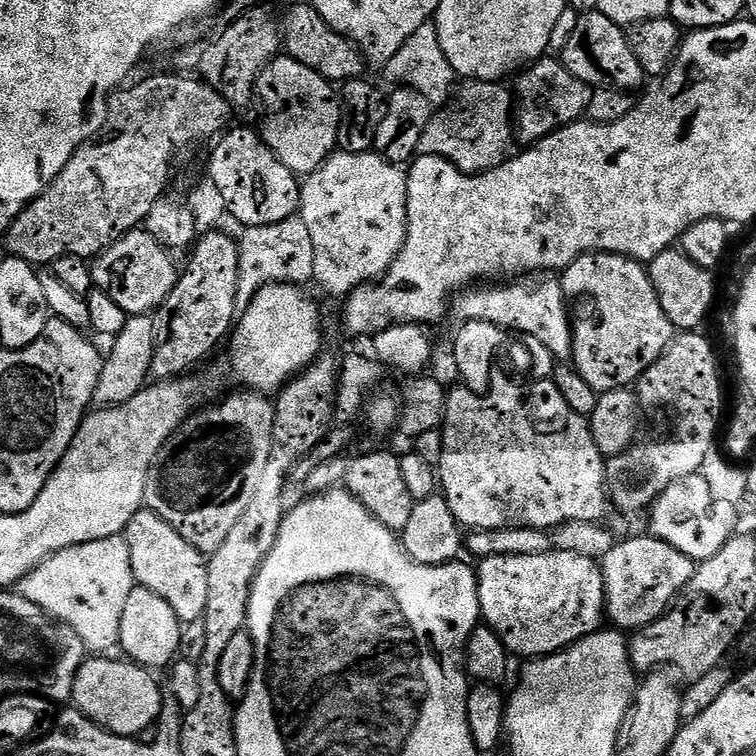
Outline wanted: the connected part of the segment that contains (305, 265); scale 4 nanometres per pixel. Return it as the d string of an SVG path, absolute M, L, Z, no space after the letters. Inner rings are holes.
M298 214L284 219L280 223L272 223L270 226L244 228L242 238L239 237L237 248L239 250L238 262L238 295L235 299L235 314L239 318L249 309L250 302L258 290L266 285L287 283L302 286L311 283L315 276L314 272L314 246L311 243L310 230L306 222Z

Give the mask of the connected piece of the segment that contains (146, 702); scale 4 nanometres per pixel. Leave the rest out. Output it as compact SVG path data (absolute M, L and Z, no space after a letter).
M88 658L74 678L72 700L75 707L100 727L120 736L136 738L140 732L159 721L162 706L162 684L149 669L127 659Z

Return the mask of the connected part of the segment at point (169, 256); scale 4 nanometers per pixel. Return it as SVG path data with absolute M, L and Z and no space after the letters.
M143 230L126 233L122 239L113 240L110 247L104 249L99 256L91 261L92 283L99 291L110 294L122 310L126 310L129 316L146 316L155 313L166 302L166 298L174 290L178 279L178 267L174 261L173 253L163 248L150 234Z

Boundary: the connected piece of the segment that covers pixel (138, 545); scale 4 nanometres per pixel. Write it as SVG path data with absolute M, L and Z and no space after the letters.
M141 510L138 514L134 514L134 518L130 518L126 529L126 539L130 546L130 566L137 585L146 590L154 590L158 598L166 598L166 603L170 605L170 610L174 610L181 625L185 626L196 619L203 619L206 610L206 585L209 583L206 578L208 562L205 553L190 546L190 542L186 542L186 538L182 538L182 534L178 534L178 530L170 526L170 522L166 522L158 514L147 510Z

